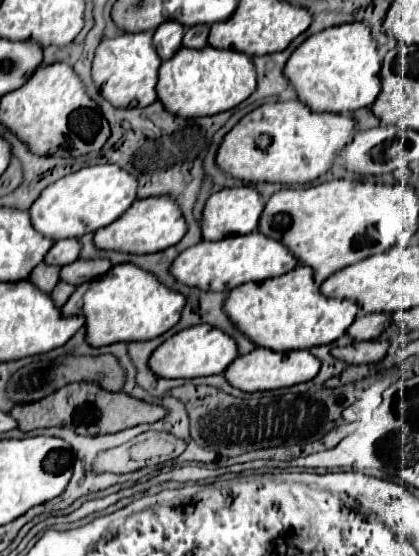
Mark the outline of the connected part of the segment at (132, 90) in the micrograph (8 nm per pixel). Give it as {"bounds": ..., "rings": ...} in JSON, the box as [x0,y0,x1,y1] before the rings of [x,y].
{"bounds":[92,32,160,108],"rings":[[[152,32],[122,34],[98,44],[92,60],[92,82],[114,108],[144,108],[156,102],[156,80],[160,58],[152,48]]]}

